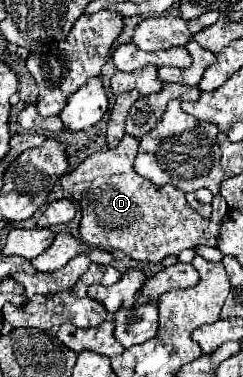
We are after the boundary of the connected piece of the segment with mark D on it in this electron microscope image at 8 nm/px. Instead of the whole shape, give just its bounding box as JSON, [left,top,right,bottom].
[61,135,227,263]

